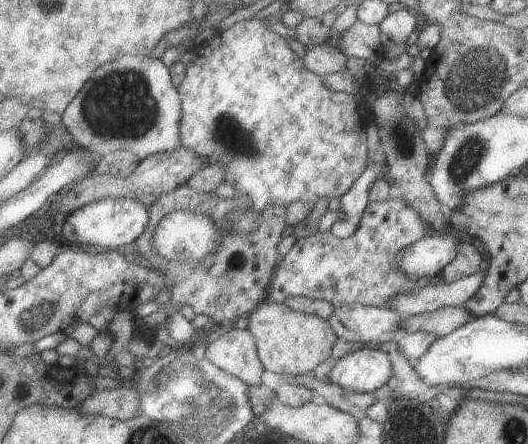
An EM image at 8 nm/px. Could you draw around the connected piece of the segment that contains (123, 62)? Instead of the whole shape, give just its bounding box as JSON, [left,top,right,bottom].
[61,54,183,160]

